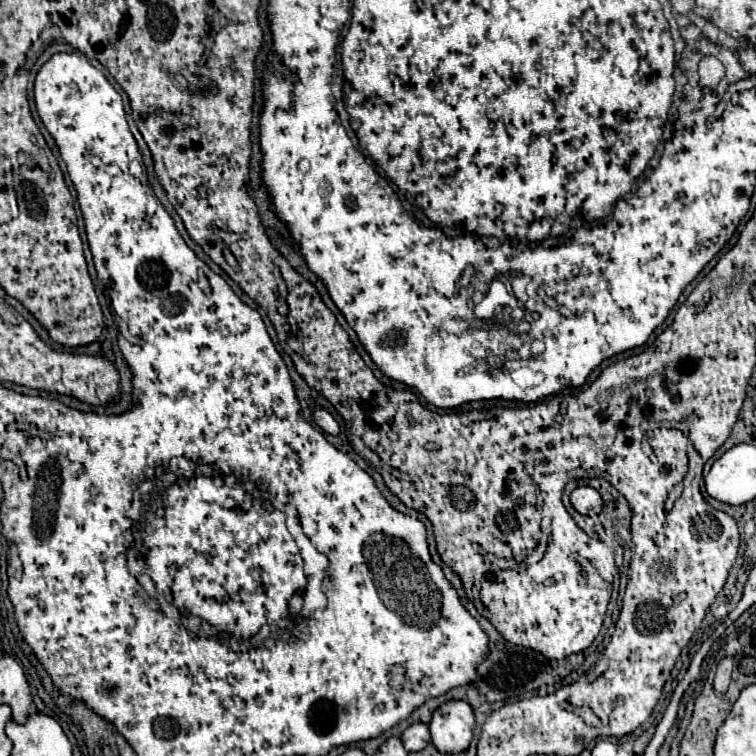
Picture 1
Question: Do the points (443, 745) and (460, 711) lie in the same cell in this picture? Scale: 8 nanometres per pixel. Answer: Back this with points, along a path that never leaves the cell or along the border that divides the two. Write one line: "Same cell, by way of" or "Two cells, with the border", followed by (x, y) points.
Same cell, by way of (445, 736), (453, 717)

